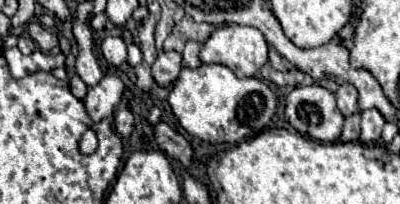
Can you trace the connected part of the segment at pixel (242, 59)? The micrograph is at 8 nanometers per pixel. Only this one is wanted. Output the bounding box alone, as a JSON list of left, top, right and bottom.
[199,25,267,79]

